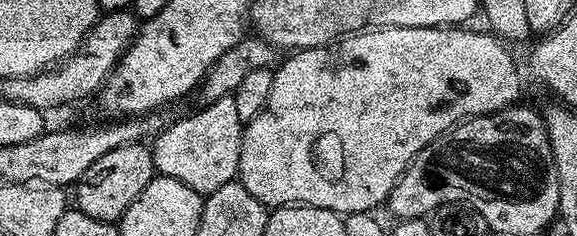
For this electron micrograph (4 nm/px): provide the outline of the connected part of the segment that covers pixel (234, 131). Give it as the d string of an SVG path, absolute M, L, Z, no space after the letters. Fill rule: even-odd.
M234 96L217 99L217 103L203 105L196 113L183 117L163 129L150 146L155 172L160 177L177 179L185 187L193 187L200 195L217 191L225 183L236 180L241 159L241 139L245 122L237 115Z

